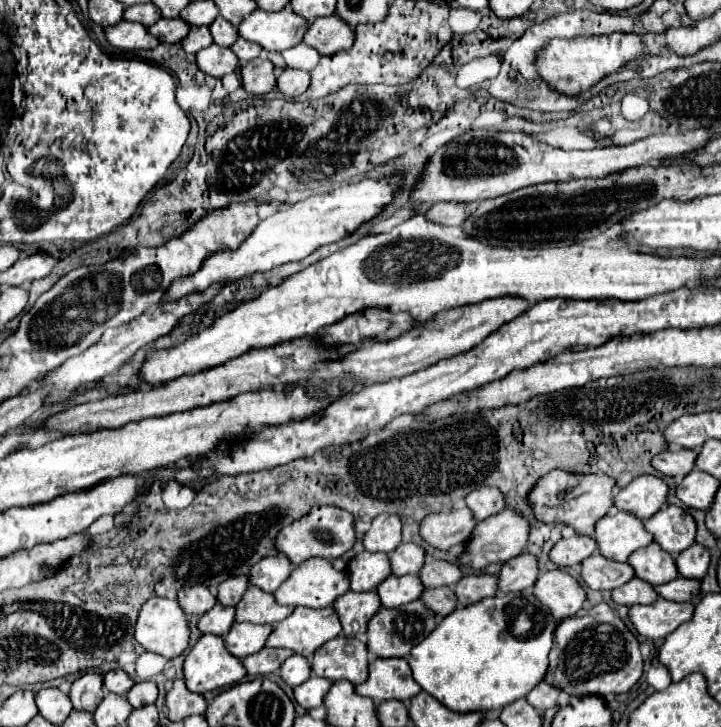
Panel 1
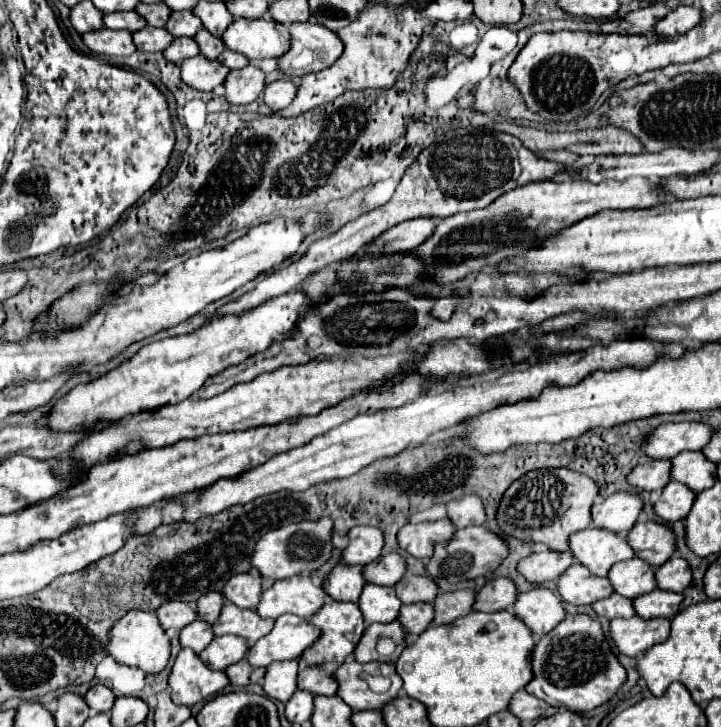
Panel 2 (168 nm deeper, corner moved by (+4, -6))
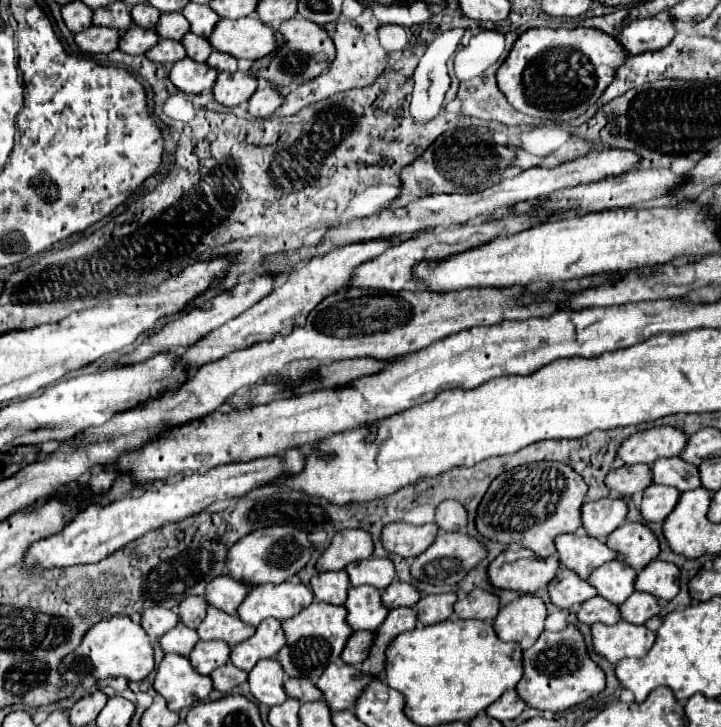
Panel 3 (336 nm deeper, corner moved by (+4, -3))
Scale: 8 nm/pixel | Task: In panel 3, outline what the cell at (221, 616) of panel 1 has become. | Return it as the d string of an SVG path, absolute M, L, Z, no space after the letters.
M178 624L160 638L160 644L164 652L178 652L182 656L188 656L198 640L200 638L196 636L196 630L188 628L186 624Z

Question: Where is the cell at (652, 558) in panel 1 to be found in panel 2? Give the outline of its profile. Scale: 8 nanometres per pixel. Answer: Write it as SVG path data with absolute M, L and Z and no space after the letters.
M638 557L612 565L606 577L612 583L612 589L626 599L636 599L638 595L656 589L654 569L648 563L642 563Z

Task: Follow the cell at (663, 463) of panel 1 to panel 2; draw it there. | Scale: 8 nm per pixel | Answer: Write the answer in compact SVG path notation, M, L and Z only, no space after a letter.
M644 461L636 465L628 477L628 485L642 491L660 491L670 481L670 463L668 461Z

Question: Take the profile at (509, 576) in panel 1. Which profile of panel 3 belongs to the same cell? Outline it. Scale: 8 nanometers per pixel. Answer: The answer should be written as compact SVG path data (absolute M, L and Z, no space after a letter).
M472 590L454 604L454 614L458 614L458 618L462 620L468 618L494 620L498 612L500 612L500 598L494 592L486 590Z

